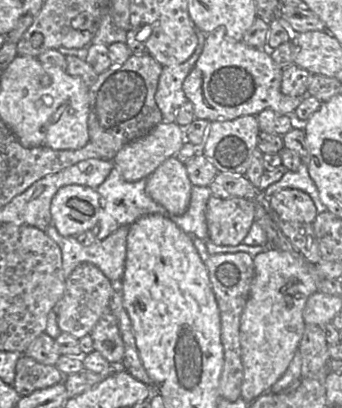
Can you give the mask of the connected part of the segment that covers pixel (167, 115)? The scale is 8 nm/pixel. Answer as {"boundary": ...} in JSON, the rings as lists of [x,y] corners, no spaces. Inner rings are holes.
{"boundary":[[[196,26],[194,30],[198,38],[194,53],[182,64],[164,67],[159,78],[155,100],[164,122],[175,123],[177,110],[188,101],[182,88],[183,82],[201,55],[207,36]]]}

